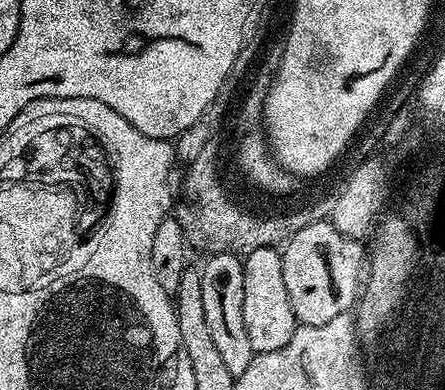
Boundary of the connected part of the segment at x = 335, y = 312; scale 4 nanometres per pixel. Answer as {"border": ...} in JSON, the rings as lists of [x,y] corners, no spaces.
{"border":[[[318,218],[311,225],[305,226],[304,229],[298,230],[293,234],[291,239],[282,245],[283,261],[281,262],[281,270],[285,273],[285,294],[289,294],[289,306],[293,306],[293,314],[299,324],[308,324],[309,326],[325,326],[325,322],[329,322],[333,318],[350,313],[356,306],[357,297],[361,292],[361,273],[365,268],[365,248],[362,243],[353,238],[349,238],[345,234],[338,232],[333,225],[326,219]]]}

